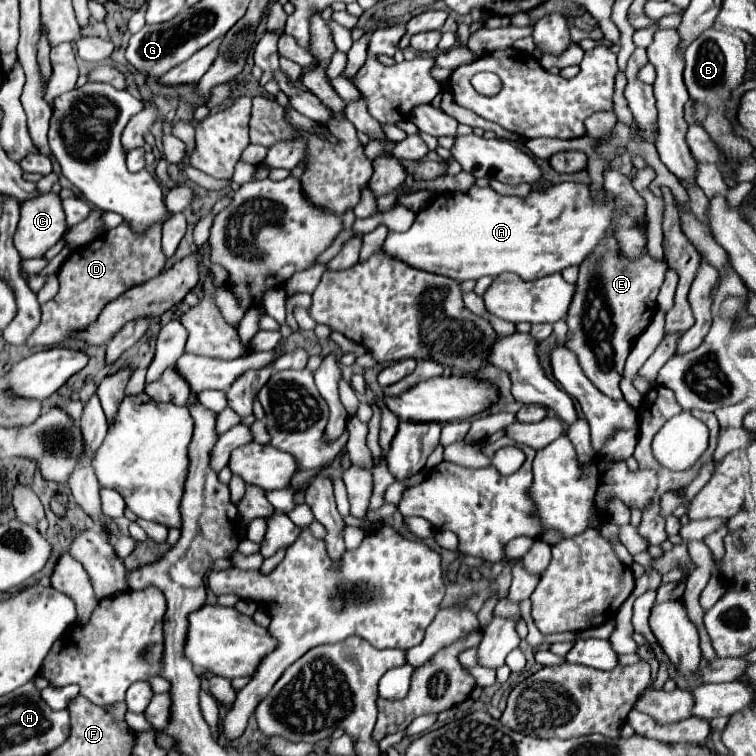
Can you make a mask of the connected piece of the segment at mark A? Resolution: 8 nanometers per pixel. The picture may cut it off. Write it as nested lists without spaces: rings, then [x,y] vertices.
[[[559,183],[545,191],[531,191],[527,199],[519,197],[505,197],[495,193],[491,187],[477,187],[473,185],[467,193],[455,191],[451,193],[439,193],[435,199],[427,203],[425,209],[421,209],[415,217],[415,223],[405,233],[389,231],[387,239],[383,241],[381,251],[397,261],[407,263],[409,267],[437,273],[451,277],[455,281],[467,281],[467,279],[479,279],[483,275],[497,277],[505,271],[511,271],[519,275],[525,281],[533,281],[545,275],[551,275],[555,271],[563,271],[569,265],[579,265],[591,249],[599,243],[599,239],[607,233],[609,223],[615,221],[615,237],[619,241],[621,253],[625,257],[639,257],[643,247],[647,245],[647,237],[641,229],[633,227],[633,221],[613,211],[613,203],[603,195],[597,203],[589,197],[589,185],[587,183]]]

